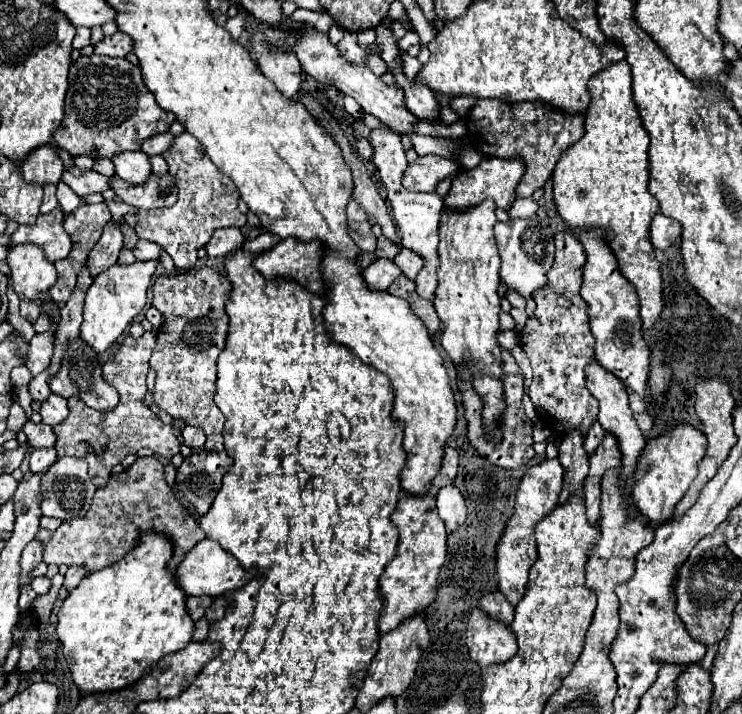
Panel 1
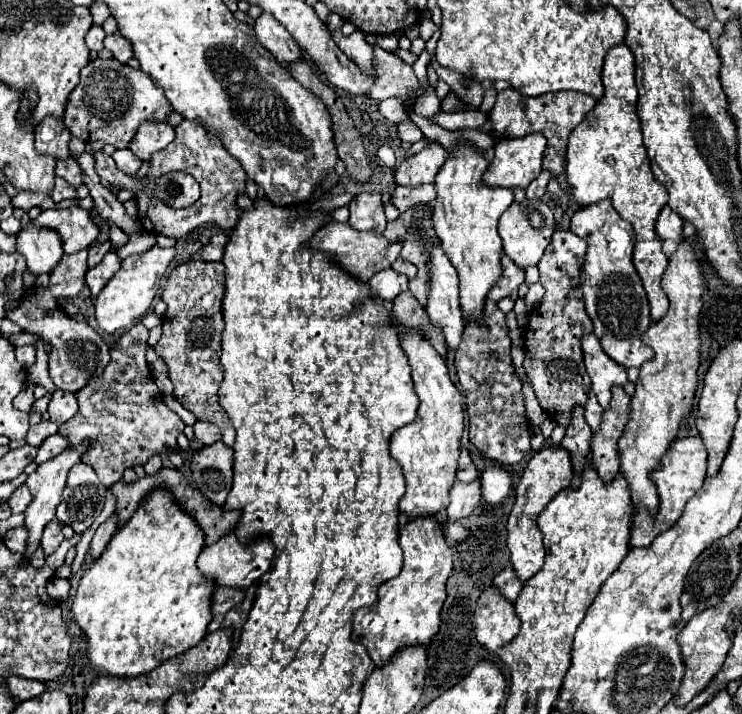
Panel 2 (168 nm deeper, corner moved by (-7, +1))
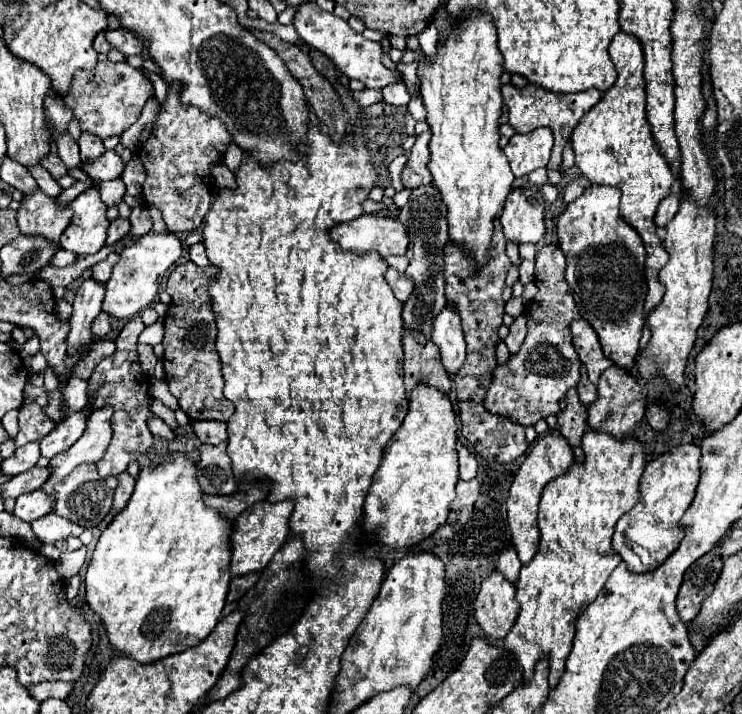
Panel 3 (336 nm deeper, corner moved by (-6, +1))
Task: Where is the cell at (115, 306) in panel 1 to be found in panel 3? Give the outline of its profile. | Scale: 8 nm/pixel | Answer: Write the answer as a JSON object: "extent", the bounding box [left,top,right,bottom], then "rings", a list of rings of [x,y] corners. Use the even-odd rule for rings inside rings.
{"extent":[103,231,183,319],"rings":[[[155,231],[147,233],[145,237],[141,237],[133,245],[125,247],[119,253],[119,261],[113,267],[111,279],[105,285],[103,311],[109,313],[111,317],[117,317],[117,319],[131,319],[139,311],[147,309],[153,303],[169,267],[181,257],[181,253],[183,253],[183,247],[181,247],[181,241],[177,239],[177,235],[155,233]]]}

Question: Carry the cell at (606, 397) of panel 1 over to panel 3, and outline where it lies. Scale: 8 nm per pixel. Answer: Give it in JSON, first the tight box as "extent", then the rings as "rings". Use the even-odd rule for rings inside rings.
{"extent":[571,319,613,383],"rings":[[[585,319],[571,321],[571,335],[573,335],[573,345],[577,349],[577,355],[587,367],[591,383],[597,383],[601,373],[607,367],[611,367],[613,361],[603,355],[601,345],[599,345],[599,337]]]}

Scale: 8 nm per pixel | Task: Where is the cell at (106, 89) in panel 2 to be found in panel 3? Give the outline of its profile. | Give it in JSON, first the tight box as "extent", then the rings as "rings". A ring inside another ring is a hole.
{"extent":[65,61,153,139],"rings":[[[101,61],[93,71],[75,73],[75,81],[65,103],[81,121],[81,129],[105,139],[111,135],[121,135],[125,129],[129,129],[137,121],[149,97],[153,97],[153,85],[143,75],[143,71],[133,69],[127,61]]]}

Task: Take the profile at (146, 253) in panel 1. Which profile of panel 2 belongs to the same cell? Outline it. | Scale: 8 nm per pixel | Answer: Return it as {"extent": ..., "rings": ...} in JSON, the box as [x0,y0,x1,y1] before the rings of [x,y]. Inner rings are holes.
{"extent":[118,233,156,259],"rings":[[[146,233],[144,235],[130,235],[130,241],[124,247],[120,247],[118,255],[122,259],[126,259],[128,255],[140,255],[140,253],[148,251],[154,245],[156,245],[156,237],[154,235],[146,235]]]}

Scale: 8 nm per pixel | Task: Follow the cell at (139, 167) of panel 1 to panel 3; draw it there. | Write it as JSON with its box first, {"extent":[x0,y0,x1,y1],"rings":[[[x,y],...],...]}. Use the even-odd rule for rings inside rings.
{"extent":[81,151,123,181],"rings":[[[105,151],[103,157],[91,161],[91,163],[81,163],[81,171],[85,171],[93,181],[109,181],[117,179],[123,173],[123,161],[115,151]]]}

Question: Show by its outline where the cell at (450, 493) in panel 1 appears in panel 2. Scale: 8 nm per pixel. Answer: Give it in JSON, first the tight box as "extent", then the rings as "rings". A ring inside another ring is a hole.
{"extent":[446,481,480,521],"rings":[[[456,481],[450,489],[450,505],[446,509],[446,517],[450,521],[466,519],[478,505],[478,501],[480,501],[480,481],[472,483]]]}

